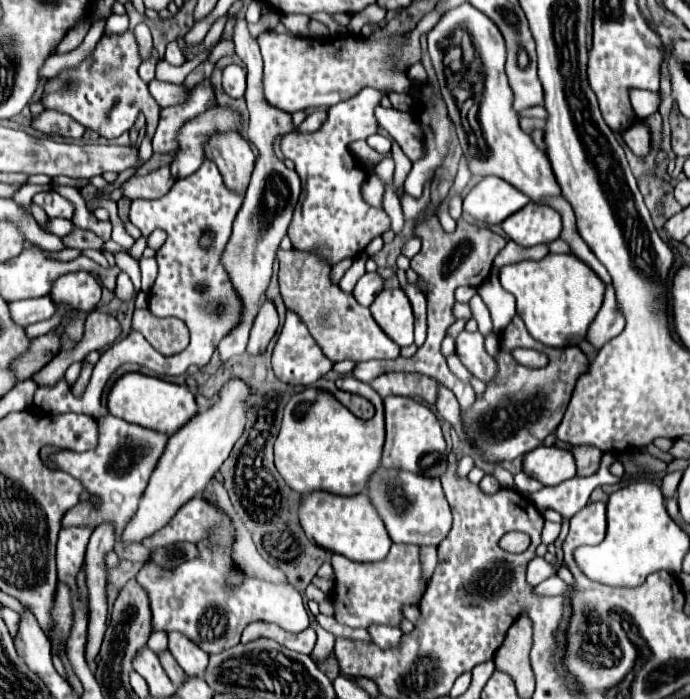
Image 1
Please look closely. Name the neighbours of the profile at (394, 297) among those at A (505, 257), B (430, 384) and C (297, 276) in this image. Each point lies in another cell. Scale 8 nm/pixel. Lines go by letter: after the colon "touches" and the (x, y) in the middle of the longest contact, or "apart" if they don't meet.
A: apart
B: apart
C: touches (383, 330)

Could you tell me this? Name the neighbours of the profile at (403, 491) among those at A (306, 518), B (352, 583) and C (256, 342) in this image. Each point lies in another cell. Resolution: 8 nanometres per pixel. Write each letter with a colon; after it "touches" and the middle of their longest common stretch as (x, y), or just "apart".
A: touches (379, 516)
B: touches (407, 543)
C: apart

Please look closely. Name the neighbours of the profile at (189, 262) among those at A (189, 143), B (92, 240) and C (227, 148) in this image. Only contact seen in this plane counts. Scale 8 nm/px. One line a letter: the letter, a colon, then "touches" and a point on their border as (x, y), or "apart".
A: touches (192, 172)
B: apart
C: touches (222, 177)

